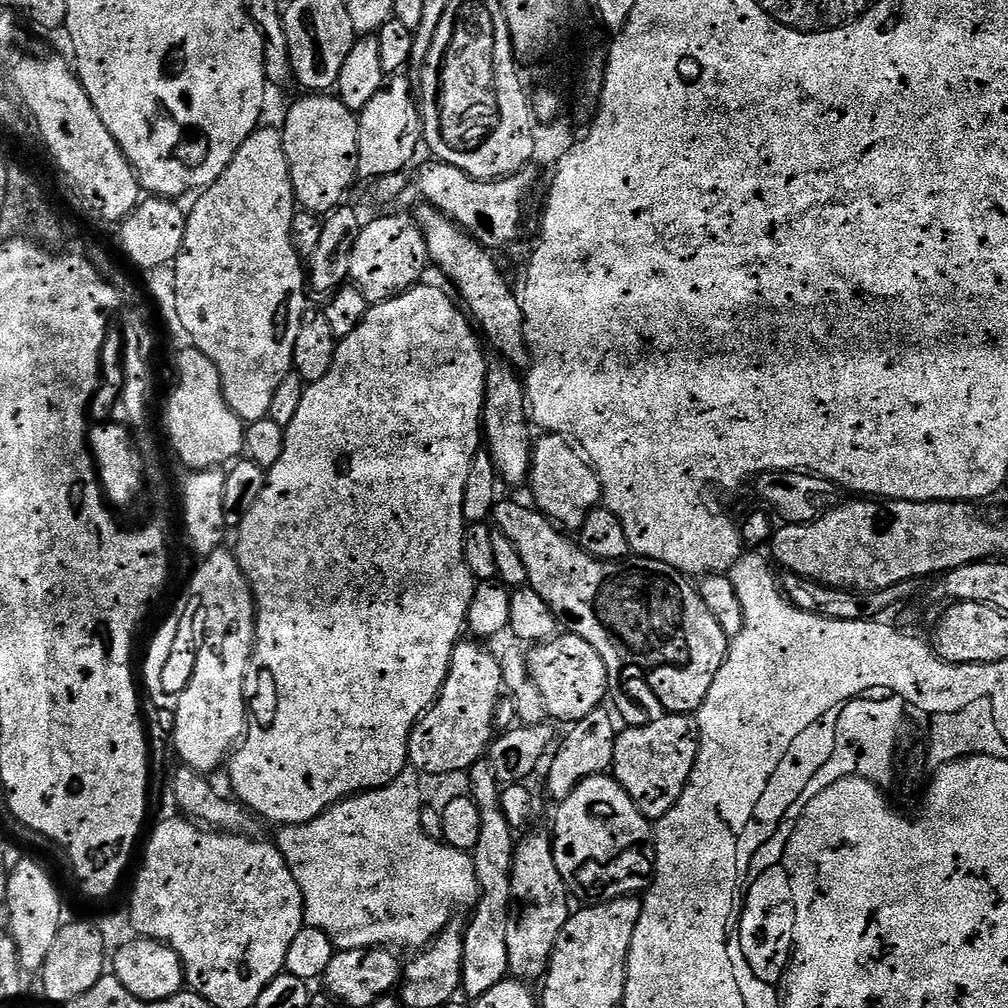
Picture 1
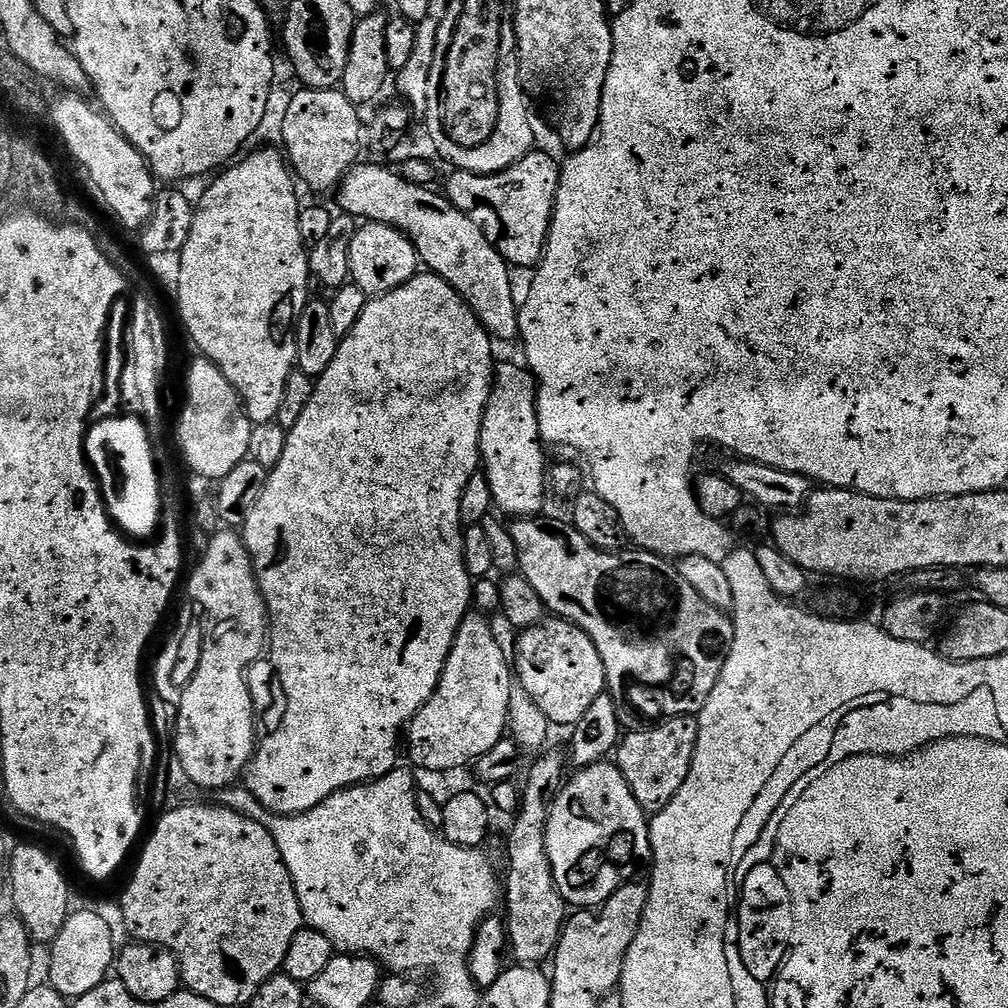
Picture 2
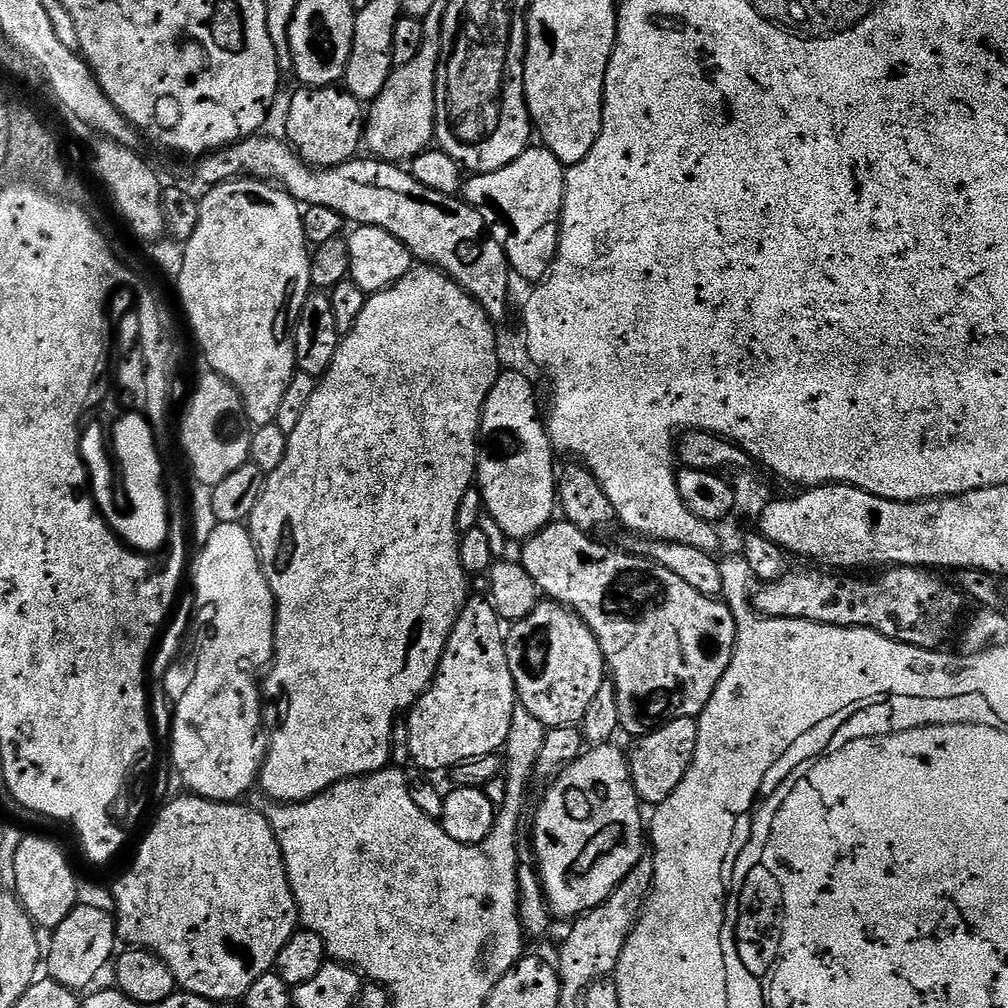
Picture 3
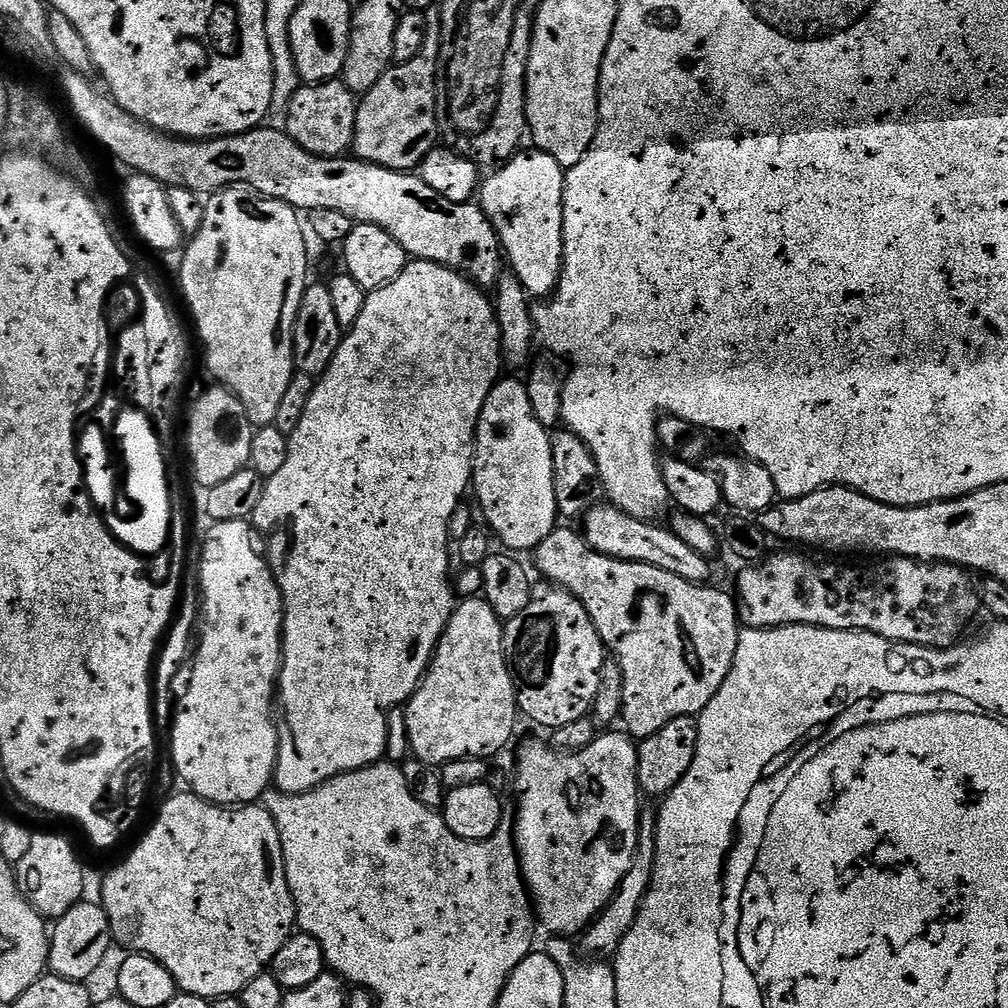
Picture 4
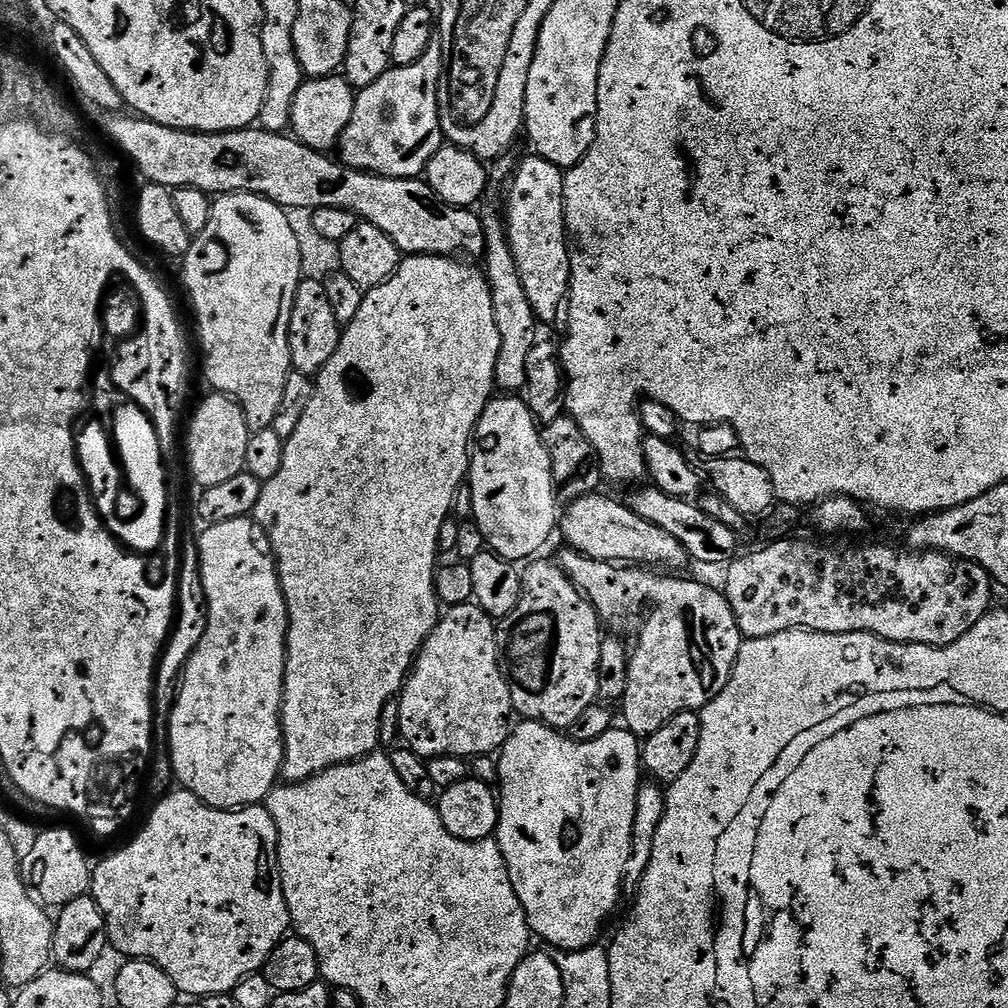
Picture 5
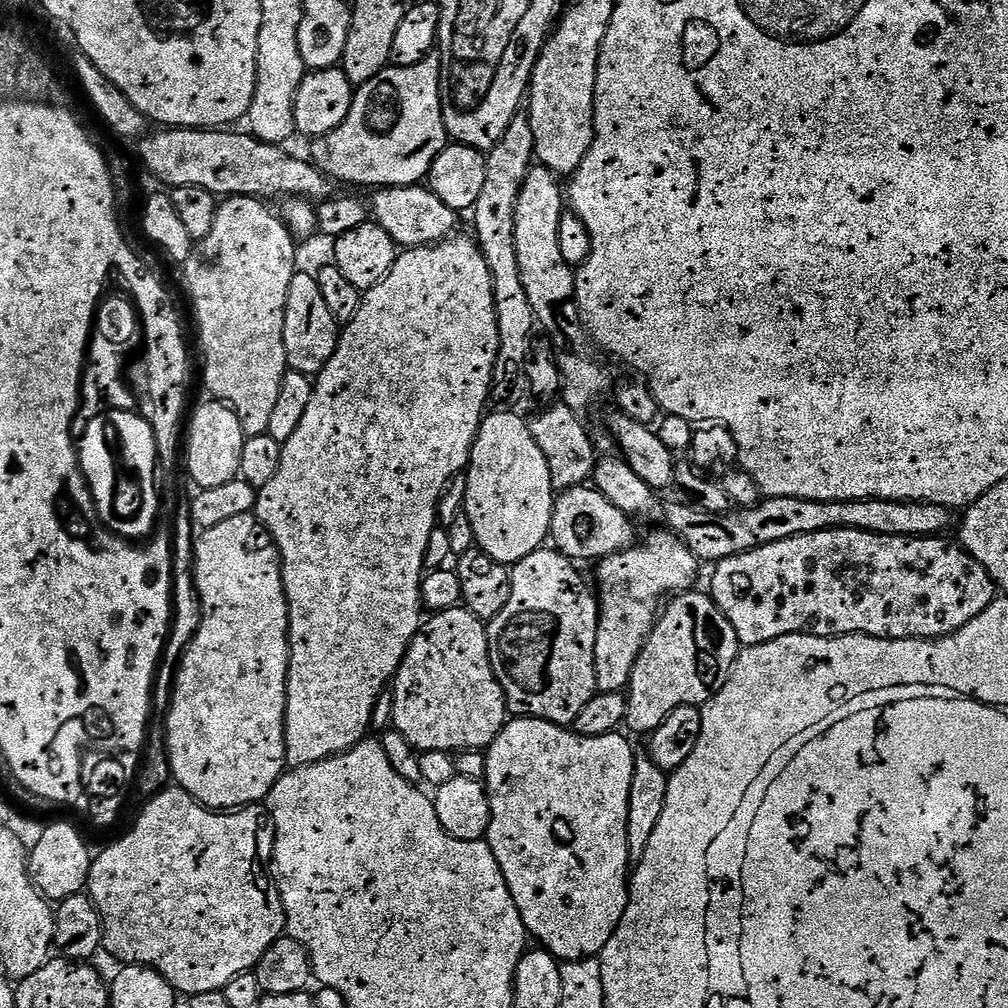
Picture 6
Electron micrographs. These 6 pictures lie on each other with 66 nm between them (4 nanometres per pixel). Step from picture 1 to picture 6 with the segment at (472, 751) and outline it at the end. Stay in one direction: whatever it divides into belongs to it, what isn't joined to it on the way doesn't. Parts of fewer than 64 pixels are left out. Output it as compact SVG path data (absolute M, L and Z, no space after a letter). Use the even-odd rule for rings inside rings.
M463 606L437 611L425 619L396 671L396 679L390 685L390 696L391 692L391 727L403 734L417 753L459 754L469 750L486 750L510 719L508 700L492 669L485 621L479 620Z

